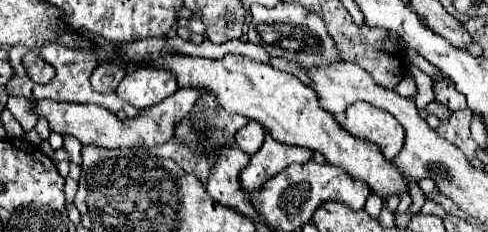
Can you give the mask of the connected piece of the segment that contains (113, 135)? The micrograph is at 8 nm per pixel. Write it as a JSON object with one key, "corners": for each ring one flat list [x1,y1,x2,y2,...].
{"corners":[[180,88,174,96,168,96,160,104,142,110,136,118,126,118,126,120,120,120,114,112,96,104,70,104,54,100,36,102,36,114,48,118,50,130,58,134,72,134,82,144,94,144,102,148,130,148,130,146,152,148,174,138,174,126,190,114,196,100,200,98,200,92,202,88]]}

